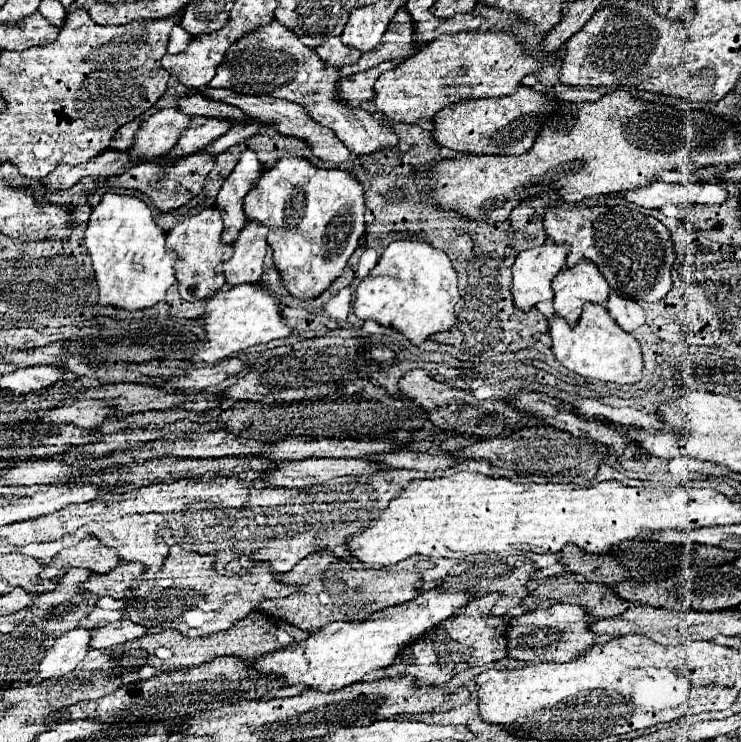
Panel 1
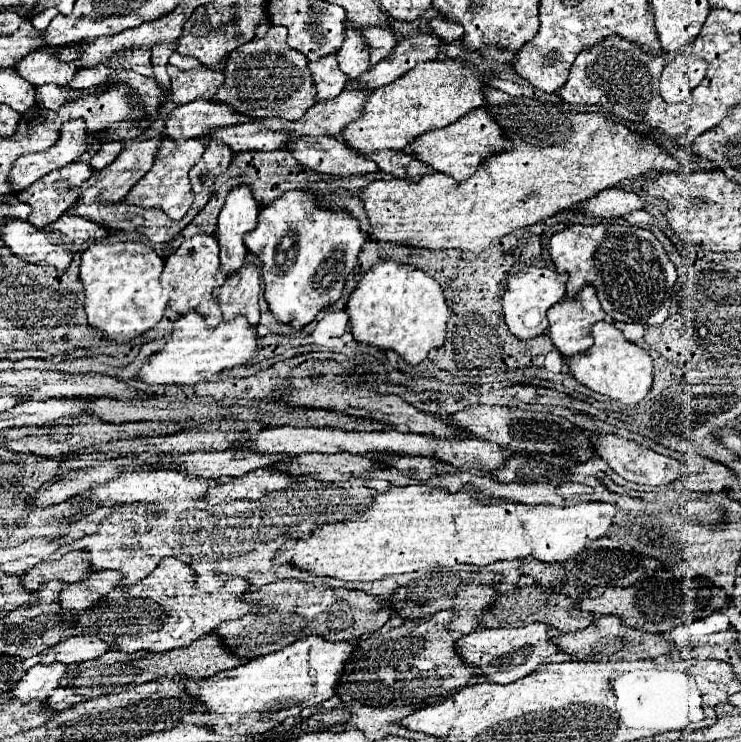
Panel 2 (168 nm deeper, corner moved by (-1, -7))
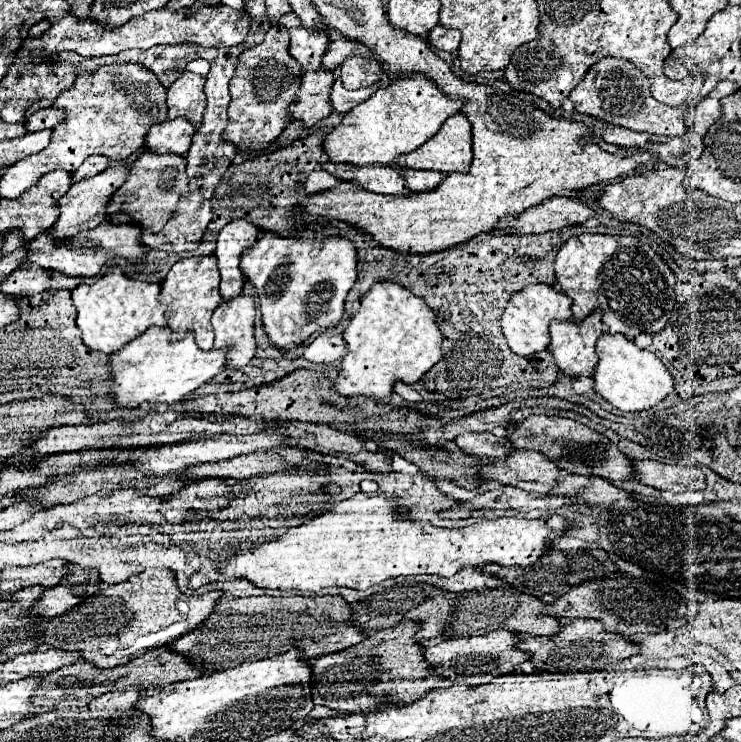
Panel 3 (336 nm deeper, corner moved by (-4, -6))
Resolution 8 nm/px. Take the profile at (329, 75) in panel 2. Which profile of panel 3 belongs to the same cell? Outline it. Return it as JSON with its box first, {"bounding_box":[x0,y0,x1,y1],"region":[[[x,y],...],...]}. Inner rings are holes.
{"bounding_box":[292,68,334,126],"region":[[[320,68],[306,72],[296,96],[296,106],[292,106],[292,118],[306,122],[306,126],[316,126],[322,118],[328,118],[332,112],[332,82],[334,70]]]}

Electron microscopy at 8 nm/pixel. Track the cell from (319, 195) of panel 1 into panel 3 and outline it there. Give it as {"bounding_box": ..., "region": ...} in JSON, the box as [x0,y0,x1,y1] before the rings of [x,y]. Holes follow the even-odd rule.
{"bounding_box":[244,232,358,348],"region":[[[260,232],[258,240],[244,252],[244,276],[256,286],[262,324],[270,342],[278,348],[296,348],[314,332],[340,322],[344,300],[358,276],[356,244],[344,236],[328,236],[322,242],[308,238],[286,238]]]}

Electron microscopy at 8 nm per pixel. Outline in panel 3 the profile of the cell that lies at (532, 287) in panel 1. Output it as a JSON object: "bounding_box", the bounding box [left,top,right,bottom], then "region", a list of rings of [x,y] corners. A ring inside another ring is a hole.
{"bounding_box":[500,282,572,356],"region":[[[538,282],[538,284],[528,284],[520,292],[512,294],[508,306],[504,308],[500,326],[512,352],[520,356],[532,356],[550,344],[550,334],[548,334],[550,320],[570,320],[570,318],[572,318],[572,298],[568,298],[562,290],[556,290],[550,284]]]}

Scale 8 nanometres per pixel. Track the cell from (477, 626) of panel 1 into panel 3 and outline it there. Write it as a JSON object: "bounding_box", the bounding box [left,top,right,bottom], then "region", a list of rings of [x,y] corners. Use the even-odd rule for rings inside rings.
{"bounding_box":[308,620,450,712],"region":[[[406,620],[392,628],[378,630],[356,646],[340,652],[324,654],[316,660],[308,660],[312,666],[312,698],[316,704],[338,712],[372,712],[388,706],[408,706],[424,694],[450,686],[450,680],[438,676],[434,668],[424,662],[424,648],[414,640],[422,622]]]}

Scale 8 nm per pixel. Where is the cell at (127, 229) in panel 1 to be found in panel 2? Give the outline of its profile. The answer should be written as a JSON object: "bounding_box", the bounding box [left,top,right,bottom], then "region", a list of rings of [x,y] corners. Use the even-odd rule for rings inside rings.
{"bounding_box":[79,243,171,343],"region":[[[91,243],[81,255],[79,273],[85,291],[87,323],[113,343],[129,343],[153,329],[161,321],[171,293],[159,283],[161,271],[163,259],[143,243]]]}

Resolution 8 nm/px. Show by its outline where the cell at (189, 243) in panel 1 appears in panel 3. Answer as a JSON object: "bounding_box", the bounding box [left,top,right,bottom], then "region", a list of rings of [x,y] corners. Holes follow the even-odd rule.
{"bounding_box":[160,254,222,350],"region":[[[214,254],[182,258],[170,268],[166,280],[162,282],[160,300],[168,314],[168,326],[174,330],[172,338],[182,338],[184,332],[194,330],[196,342],[202,350],[210,350],[214,346],[210,318],[212,318],[212,310],[222,300],[218,286],[220,286],[220,274],[218,274],[218,258]]]}

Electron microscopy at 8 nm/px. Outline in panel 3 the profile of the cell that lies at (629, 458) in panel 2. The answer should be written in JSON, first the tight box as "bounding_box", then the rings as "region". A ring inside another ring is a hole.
{"bounding_box":[632,460,706,492],"region":[[[632,460],[632,468],[636,480],[656,490],[686,492],[702,490],[706,486],[706,478],[696,466],[674,466],[656,460]]]}

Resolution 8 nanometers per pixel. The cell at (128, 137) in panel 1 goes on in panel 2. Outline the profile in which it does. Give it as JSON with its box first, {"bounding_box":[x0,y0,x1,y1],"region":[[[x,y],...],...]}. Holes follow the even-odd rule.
{"bounding_box":[89,141,123,171],"region":[[[113,141],[111,143],[103,143],[99,147],[99,151],[89,159],[89,167],[93,171],[99,171],[99,169],[107,167],[109,163],[115,161],[115,157],[121,153],[121,149],[123,149],[123,143],[119,143],[119,141],[115,141],[115,143]]]}

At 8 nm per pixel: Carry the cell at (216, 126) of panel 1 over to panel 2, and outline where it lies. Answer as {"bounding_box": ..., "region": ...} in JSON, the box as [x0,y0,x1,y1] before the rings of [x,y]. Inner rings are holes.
{"bounding_box":[123,139,205,219],"region":[[[163,139],[161,147],[157,151],[157,159],[153,167],[133,185],[133,189],[123,197],[123,203],[127,205],[139,205],[145,209],[161,209],[167,213],[171,219],[181,219],[187,209],[193,203],[193,189],[189,183],[189,169],[201,159],[205,151],[205,143],[201,139],[185,139],[185,141],[173,141],[173,139]]]}

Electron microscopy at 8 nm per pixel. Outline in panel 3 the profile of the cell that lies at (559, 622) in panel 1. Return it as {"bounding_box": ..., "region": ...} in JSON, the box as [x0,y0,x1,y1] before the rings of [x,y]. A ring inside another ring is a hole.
{"bounding_box":[426,630,530,684],"region":[[[494,630],[482,636],[468,636],[468,638],[452,638],[436,646],[426,648],[426,660],[432,664],[434,672],[438,676],[452,678],[458,684],[484,684],[494,682],[494,678],[510,674],[518,664],[524,660],[530,660],[530,656],[518,648],[520,634],[514,634],[512,630]]]}

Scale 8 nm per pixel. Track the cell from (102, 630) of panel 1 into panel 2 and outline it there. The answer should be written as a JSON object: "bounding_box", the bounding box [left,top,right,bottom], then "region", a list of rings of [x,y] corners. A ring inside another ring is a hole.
{"bounding_box":[39,635,109,665],"region":[[[83,635],[69,637],[65,641],[59,641],[51,649],[47,649],[47,653],[39,655],[39,663],[49,665],[49,663],[57,661],[57,663],[73,665],[73,663],[83,663],[93,657],[99,657],[105,651],[109,651],[109,645],[97,637],[83,637]]]}

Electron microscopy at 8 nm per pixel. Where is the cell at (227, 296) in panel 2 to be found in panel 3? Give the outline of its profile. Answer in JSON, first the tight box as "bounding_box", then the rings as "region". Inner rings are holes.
{"bounding_box":[212,294,256,368],"region":[[[240,294],[222,300],[212,314],[212,328],[216,334],[214,348],[228,346],[228,368],[242,368],[256,352],[254,340],[256,298]]]}

